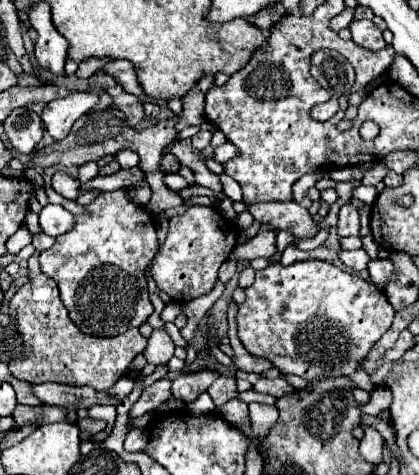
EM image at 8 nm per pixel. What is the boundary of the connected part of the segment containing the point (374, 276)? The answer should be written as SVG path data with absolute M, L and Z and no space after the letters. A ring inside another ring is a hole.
M376 259L368 263L368 273L374 285L384 289L392 277L396 277L396 267L390 259Z

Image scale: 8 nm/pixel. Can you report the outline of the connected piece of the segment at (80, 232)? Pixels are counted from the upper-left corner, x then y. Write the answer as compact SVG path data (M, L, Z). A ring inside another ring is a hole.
M126 189L98 193L98 197L84 207L84 211L86 213L76 217L76 225L72 231L56 237L54 245L40 253L40 269L58 283L60 299L66 305L70 319L82 333L96 337L114 337L132 327L140 327L154 311L148 297L146 269L160 247L154 225L156 217L144 207L130 201Z

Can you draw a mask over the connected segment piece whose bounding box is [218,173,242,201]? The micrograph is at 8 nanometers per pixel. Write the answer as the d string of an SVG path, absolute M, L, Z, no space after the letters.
M222 173L222 175L218 175L220 177L220 183L224 185L224 193L232 199L232 201L242 201L242 189L238 187L238 183L230 177L230 175L226 175L226 173Z

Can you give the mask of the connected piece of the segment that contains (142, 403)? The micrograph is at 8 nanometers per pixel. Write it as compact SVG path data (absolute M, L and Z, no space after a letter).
M160 379L154 385L144 389L142 397L134 403L134 407L130 409L128 417L136 419L136 417L142 417L142 415L146 415L150 411L156 411L168 397L170 397L170 381L168 379Z

